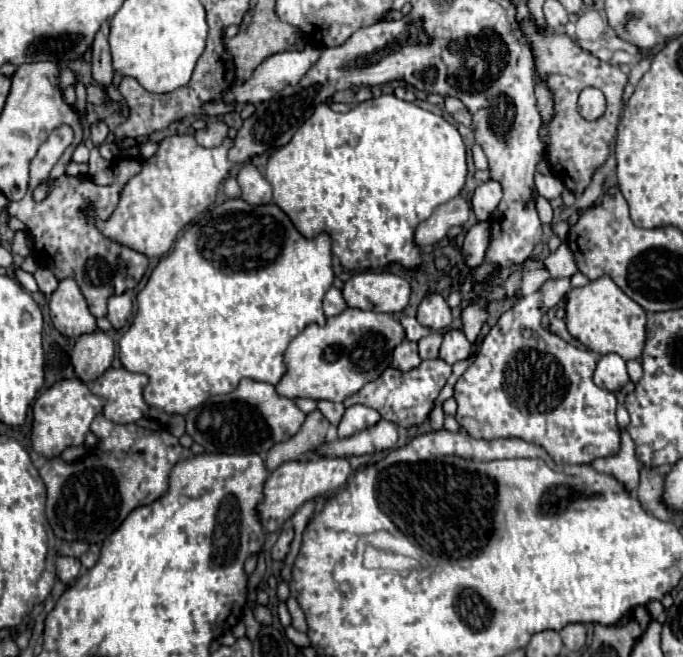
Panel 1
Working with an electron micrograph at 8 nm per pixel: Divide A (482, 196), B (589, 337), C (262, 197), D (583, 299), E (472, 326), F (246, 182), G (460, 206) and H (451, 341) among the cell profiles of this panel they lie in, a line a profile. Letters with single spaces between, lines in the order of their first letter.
A
B D
C F
E
G
H

